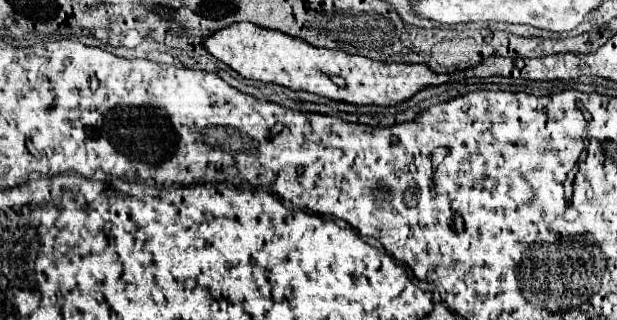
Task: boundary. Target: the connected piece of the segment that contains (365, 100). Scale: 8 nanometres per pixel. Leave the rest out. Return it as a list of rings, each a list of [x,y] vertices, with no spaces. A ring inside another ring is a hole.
[[[237,22],[237,24],[223,28],[223,30],[217,30],[215,34],[209,34],[207,38],[203,38],[201,44],[211,56],[215,56],[217,60],[231,66],[243,78],[273,82],[273,84],[287,86],[291,90],[307,90],[307,92],[313,92],[313,94],[319,94],[319,96],[331,98],[331,100],[345,100],[345,102],[353,102],[353,104],[379,104],[379,106],[389,104],[391,106],[391,104],[411,98],[415,92],[419,92],[425,86],[437,86],[437,74],[425,64],[385,64],[385,62],[369,60],[365,56],[351,56],[343,50],[317,48],[317,46],[311,46],[309,42],[299,40],[299,38],[291,38],[289,34],[279,34],[279,30],[267,30],[261,26],[249,24],[249,22]],[[335,76],[345,78],[347,86],[345,88],[337,86],[333,82]]]

